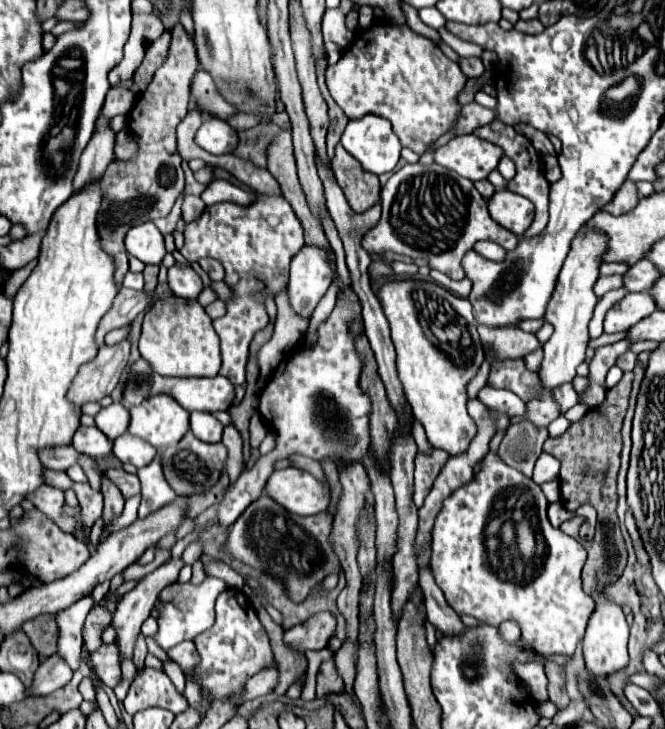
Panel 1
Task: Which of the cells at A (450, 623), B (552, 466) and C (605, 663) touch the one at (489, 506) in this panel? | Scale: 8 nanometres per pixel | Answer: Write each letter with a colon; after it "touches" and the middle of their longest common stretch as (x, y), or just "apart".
A: touches (441, 590)
B: touches (535, 482)
C: touches (589, 618)

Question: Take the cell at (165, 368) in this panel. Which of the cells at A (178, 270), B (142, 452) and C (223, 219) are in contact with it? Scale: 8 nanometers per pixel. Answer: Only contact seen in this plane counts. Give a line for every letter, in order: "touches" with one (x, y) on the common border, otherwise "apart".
A: touches (182, 296)
B: apart
C: touches (219, 345)

